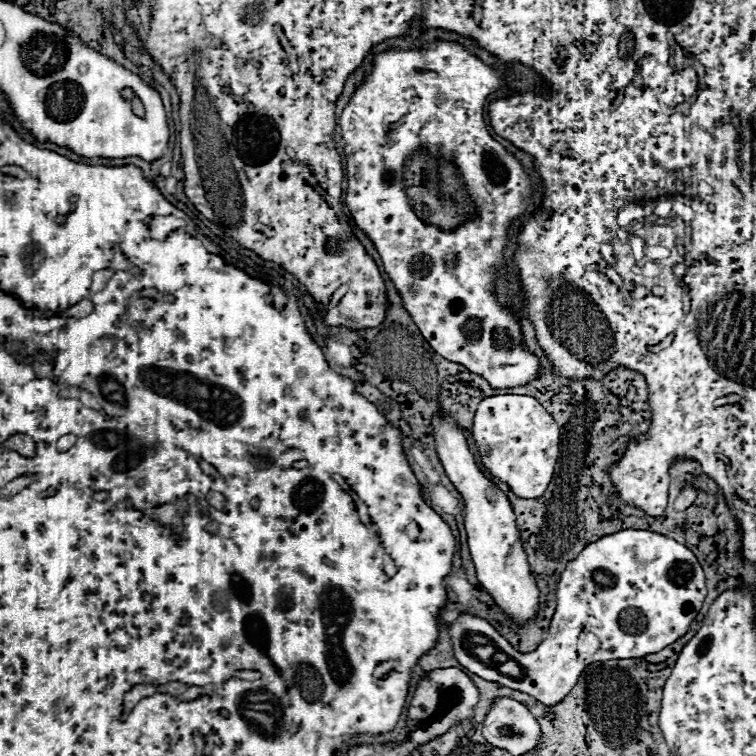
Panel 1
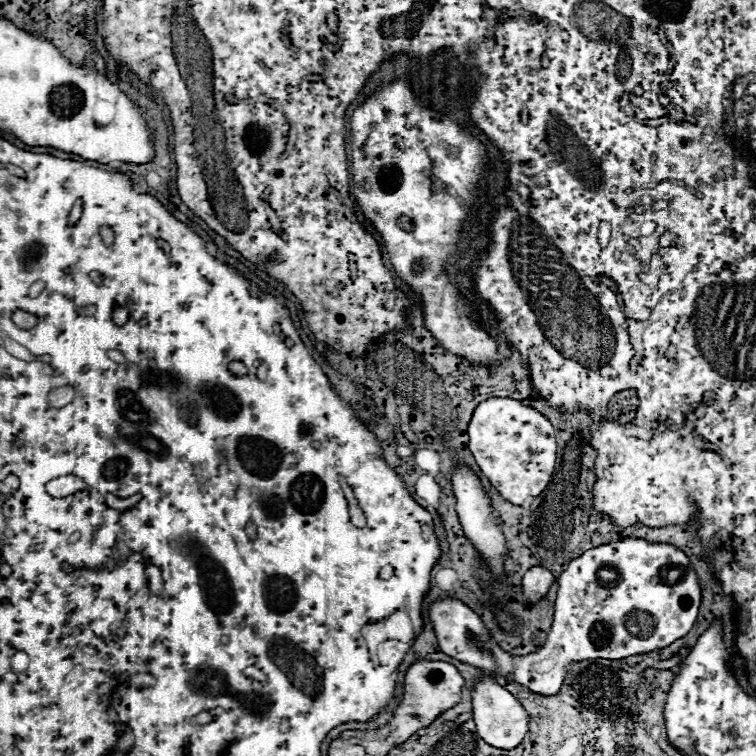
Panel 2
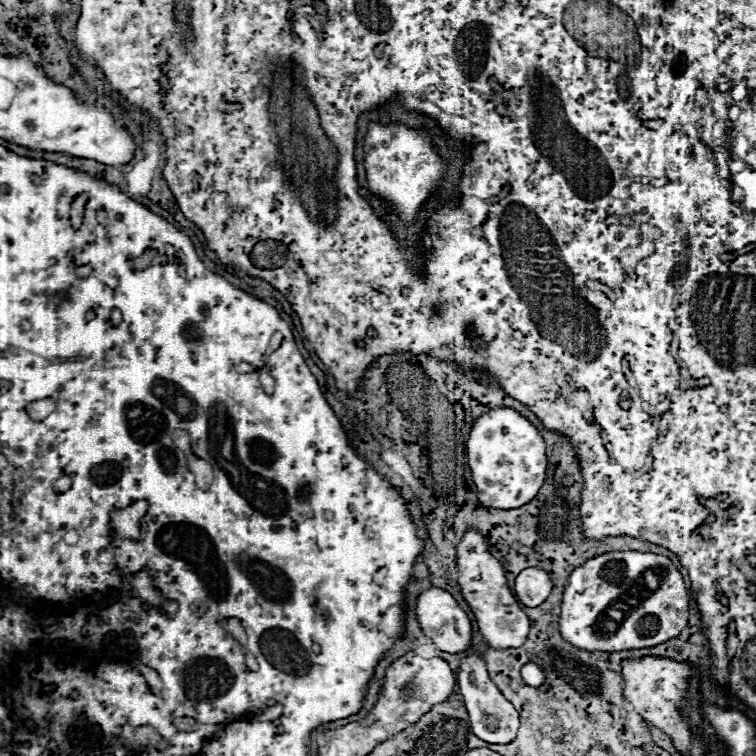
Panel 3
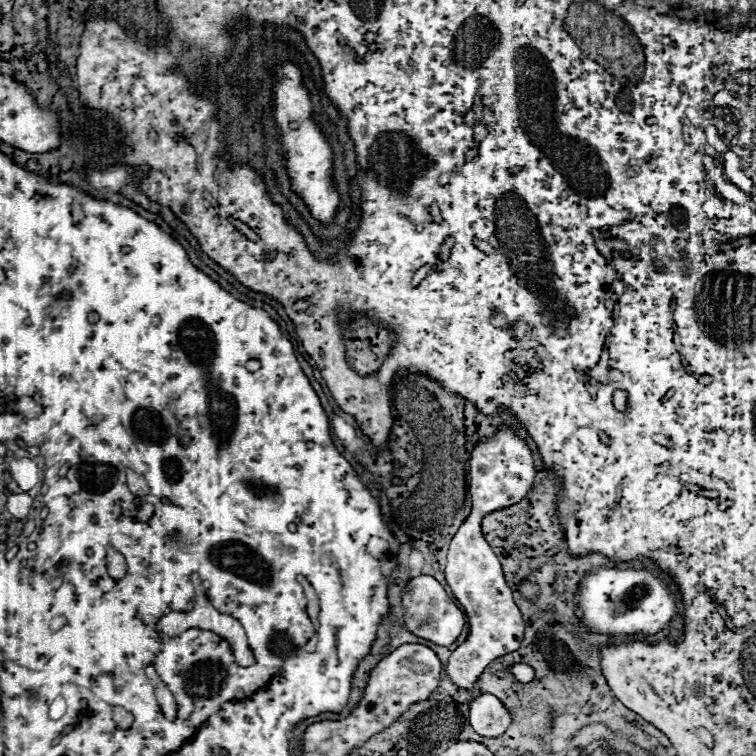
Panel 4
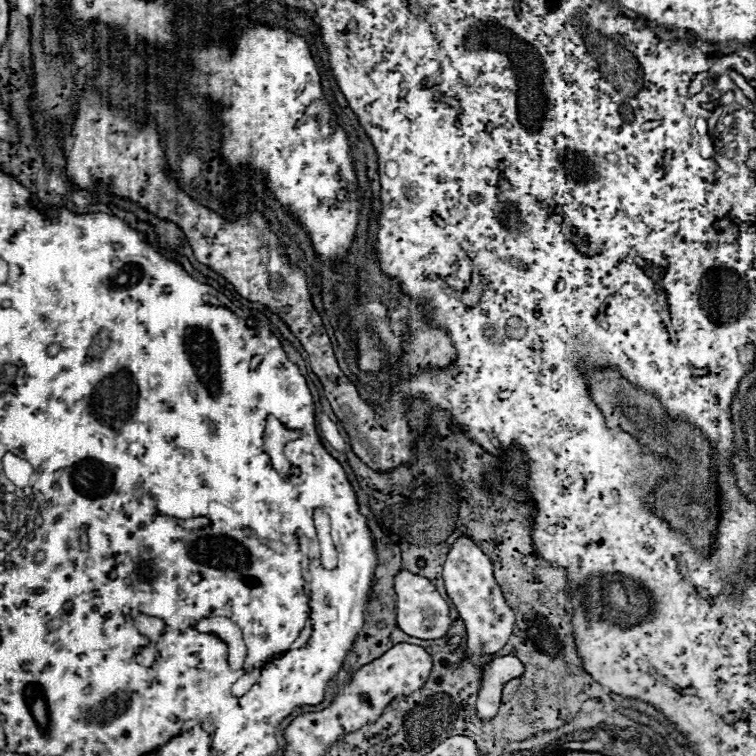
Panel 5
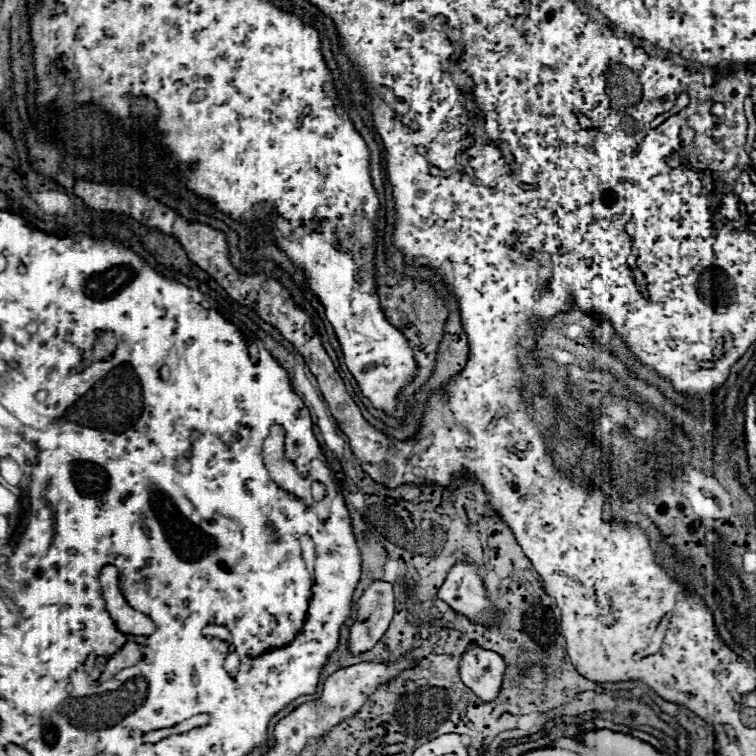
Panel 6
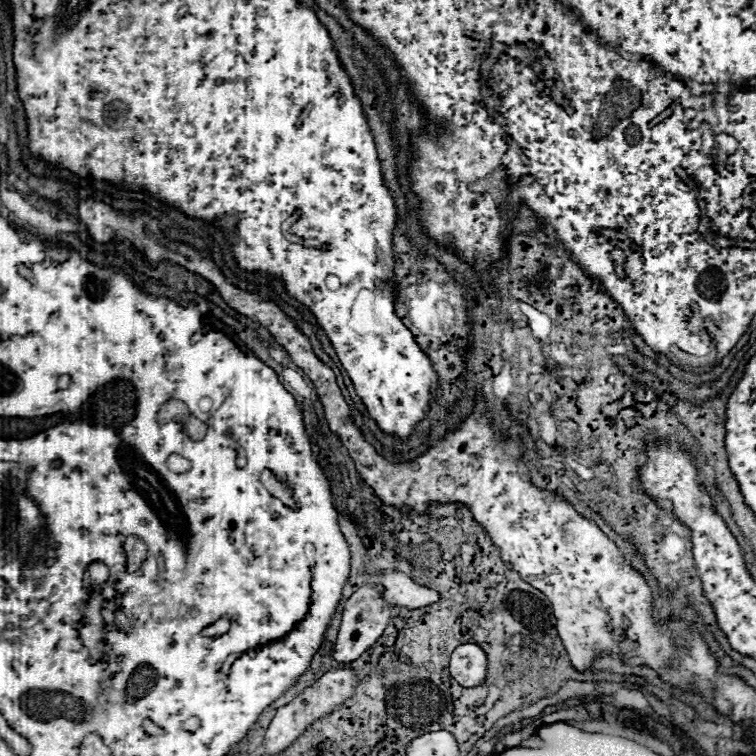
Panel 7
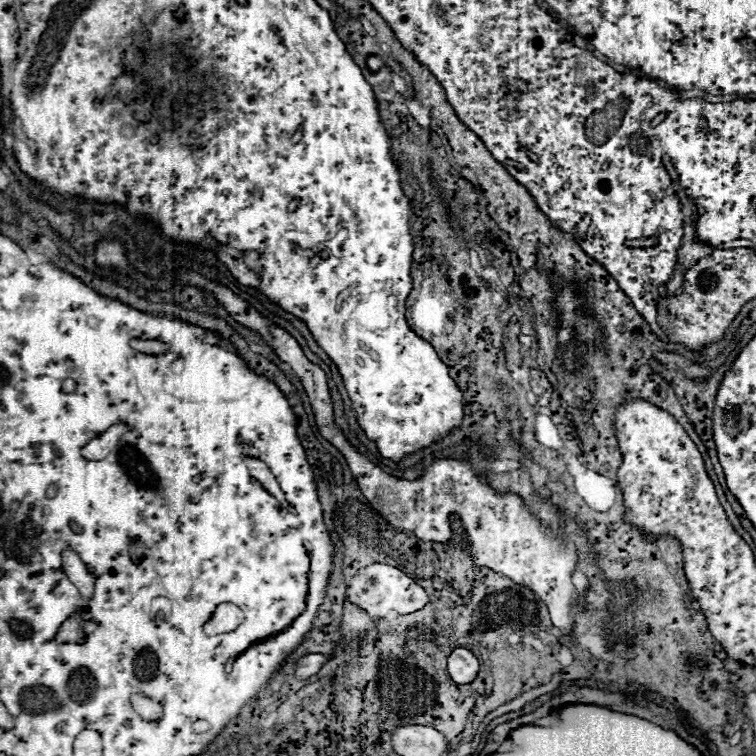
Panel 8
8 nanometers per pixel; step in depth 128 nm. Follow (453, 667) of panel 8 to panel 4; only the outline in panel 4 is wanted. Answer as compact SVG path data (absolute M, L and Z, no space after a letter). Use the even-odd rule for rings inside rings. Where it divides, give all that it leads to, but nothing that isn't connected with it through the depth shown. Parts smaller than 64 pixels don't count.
M512 664L510 672L514 674L514 678L518 678L520 682L530 682L534 678L534 670L526 664ZM480 694L470 702L469 721L480 736L494 738L510 726L510 712L493 694Z

